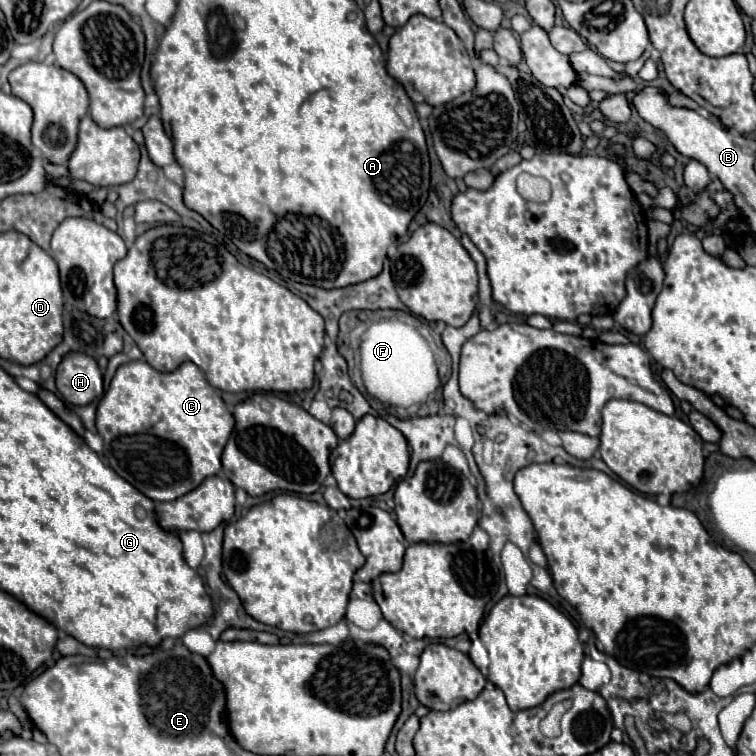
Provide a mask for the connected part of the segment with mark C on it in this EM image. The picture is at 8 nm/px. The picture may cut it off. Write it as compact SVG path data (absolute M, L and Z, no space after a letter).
M145 360L123 364L117 368L109 390L97 406L97 434L103 438L105 462L153 502L177 500L179 496L195 490L205 478L219 474L221 454L233 426L233 414L193 362L185 362L169 374L155 370Z

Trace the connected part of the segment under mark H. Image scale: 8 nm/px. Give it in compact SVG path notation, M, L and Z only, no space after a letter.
M71 352L57 368L57 390L71 406L87 406L103 394L103 376L91 356Z

